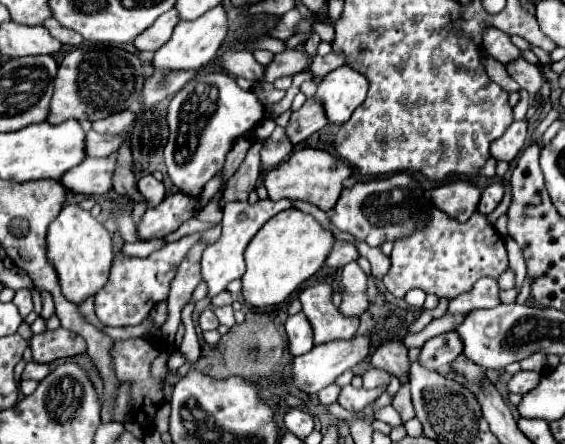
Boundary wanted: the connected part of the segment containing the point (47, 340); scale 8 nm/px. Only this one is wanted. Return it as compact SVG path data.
M66 328L46 330L30 340L34 362L48 364L58 358L70 358L86 352L86 342L82 336L70 334Z

